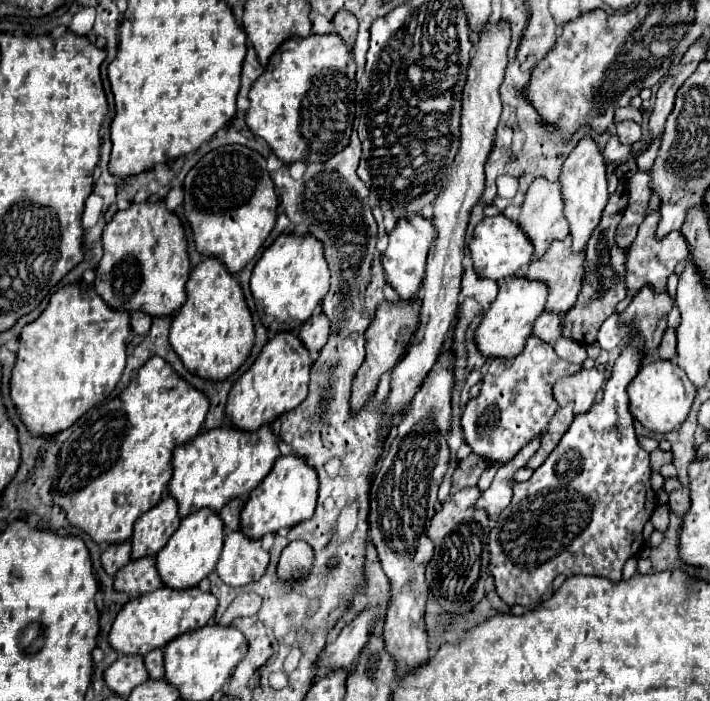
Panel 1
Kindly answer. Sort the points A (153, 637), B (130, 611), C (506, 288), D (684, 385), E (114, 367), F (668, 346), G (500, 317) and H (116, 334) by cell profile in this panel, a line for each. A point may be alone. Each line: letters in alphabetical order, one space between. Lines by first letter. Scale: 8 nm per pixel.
A B
C G
D
E H
F

